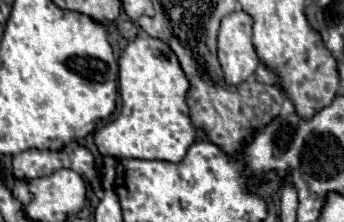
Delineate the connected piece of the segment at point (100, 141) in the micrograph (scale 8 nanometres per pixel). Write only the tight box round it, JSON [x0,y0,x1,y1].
[95,36,195,162]

